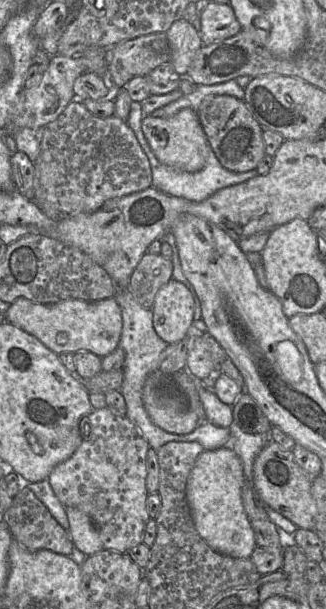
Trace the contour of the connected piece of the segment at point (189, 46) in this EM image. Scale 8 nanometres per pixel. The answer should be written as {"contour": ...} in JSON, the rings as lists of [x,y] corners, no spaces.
{"contour":[[[182,18],[172,23],[166,35],[170,64],[180,76],[185,76],[195,54],[203,45],[202,40],[194,26]]]}

